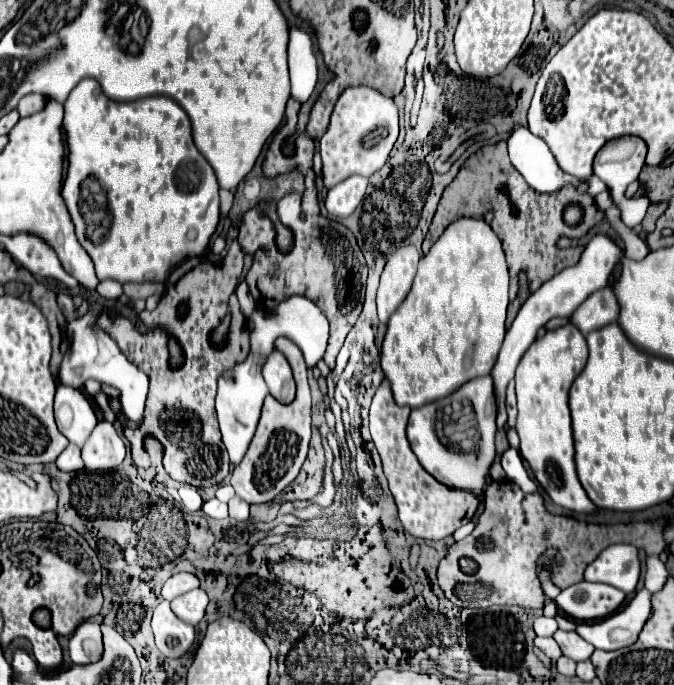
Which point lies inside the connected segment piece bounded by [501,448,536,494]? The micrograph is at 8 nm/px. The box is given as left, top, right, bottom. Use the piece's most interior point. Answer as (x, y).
(511, 462)

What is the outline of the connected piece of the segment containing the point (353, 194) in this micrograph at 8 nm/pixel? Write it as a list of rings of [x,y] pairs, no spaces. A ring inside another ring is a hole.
[[[350,176],[350,178],[342,180],[340,184],[336,184],[334,188],[330,188],[326,202],[324,202],[328,214],[338,216],[338,218],[350,216],[362,202],[362,198],[366,194],[366,186],[368,186],[368,178]]]

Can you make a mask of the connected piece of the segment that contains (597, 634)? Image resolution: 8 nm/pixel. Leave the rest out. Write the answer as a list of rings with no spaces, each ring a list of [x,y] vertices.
[[[642,588],[622,610],[598,622],[578,622],[576,632],[600,650],[626,648],[638,640],[638,634],[650,616],[650,598],[652,594]]]

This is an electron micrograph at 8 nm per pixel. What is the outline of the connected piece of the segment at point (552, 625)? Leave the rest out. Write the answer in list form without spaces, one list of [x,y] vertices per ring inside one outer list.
[[[540,616],[534,620],[534,632],[538,636],[552,636],[554,630],[558,630],[558,624],[554,618],[546,618],[546,616]]]

